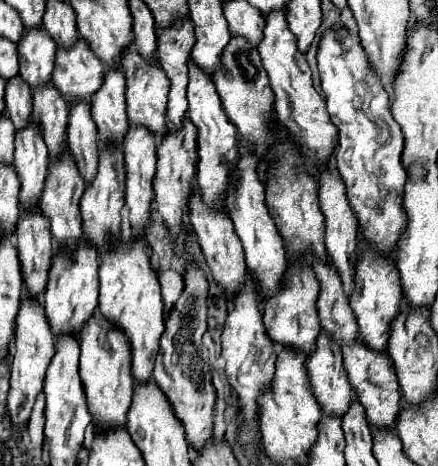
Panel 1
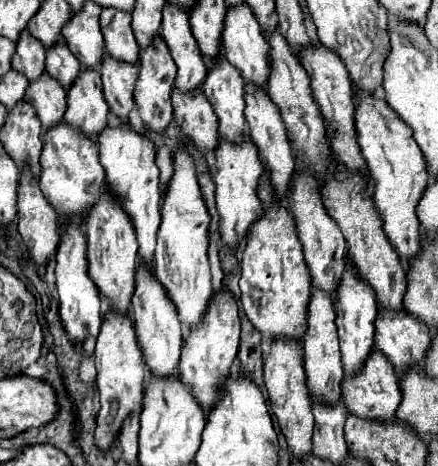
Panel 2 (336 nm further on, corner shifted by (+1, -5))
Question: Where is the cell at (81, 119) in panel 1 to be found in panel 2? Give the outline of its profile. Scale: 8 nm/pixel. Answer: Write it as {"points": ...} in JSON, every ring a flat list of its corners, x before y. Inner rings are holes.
{"points":[[56,42,52,50,46,50,46,72,54,76,66,90,70,88,70,84,80,72,80,62,68,50,66,42]]}

